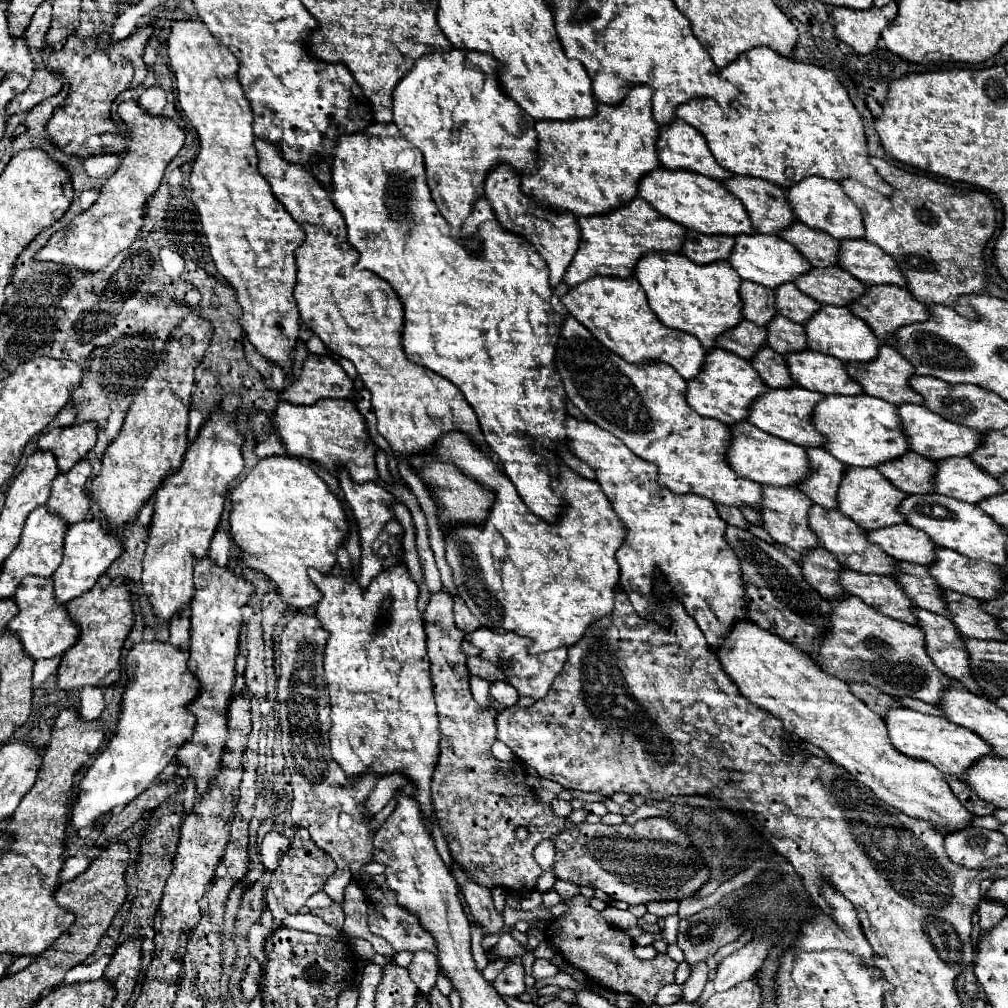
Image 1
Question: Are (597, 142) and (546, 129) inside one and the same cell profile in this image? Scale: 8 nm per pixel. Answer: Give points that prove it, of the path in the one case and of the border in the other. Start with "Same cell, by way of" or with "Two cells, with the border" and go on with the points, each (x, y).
Same cell, by way of (583, 144)

